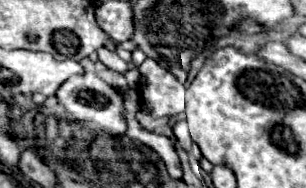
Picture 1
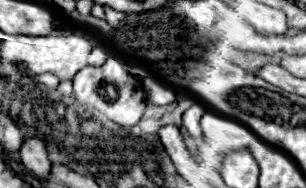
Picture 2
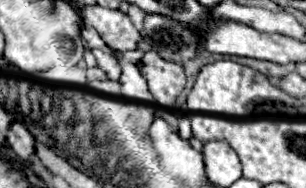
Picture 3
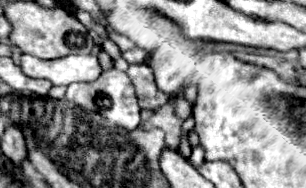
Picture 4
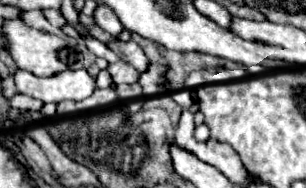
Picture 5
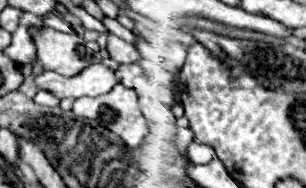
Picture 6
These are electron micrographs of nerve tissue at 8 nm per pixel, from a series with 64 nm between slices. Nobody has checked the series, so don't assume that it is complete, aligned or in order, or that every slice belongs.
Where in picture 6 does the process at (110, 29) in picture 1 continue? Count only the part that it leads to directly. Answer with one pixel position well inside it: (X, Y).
(145, 48)

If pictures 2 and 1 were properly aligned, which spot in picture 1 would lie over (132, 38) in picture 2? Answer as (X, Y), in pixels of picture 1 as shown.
(158, 27)

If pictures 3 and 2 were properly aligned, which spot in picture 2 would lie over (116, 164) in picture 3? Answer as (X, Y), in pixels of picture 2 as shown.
(121, 177)

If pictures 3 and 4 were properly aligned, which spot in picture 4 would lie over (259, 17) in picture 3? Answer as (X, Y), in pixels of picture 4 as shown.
(259, 6)

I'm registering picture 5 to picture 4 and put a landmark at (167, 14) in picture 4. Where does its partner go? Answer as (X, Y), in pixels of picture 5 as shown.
(164, 34)

